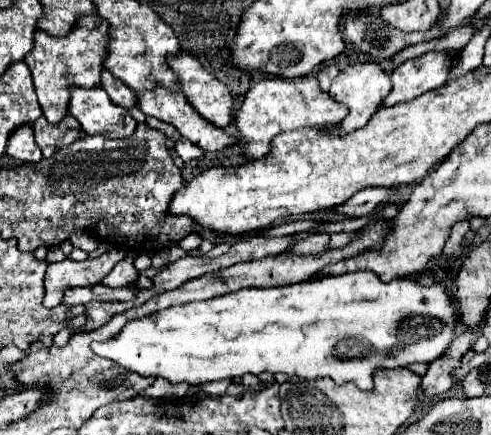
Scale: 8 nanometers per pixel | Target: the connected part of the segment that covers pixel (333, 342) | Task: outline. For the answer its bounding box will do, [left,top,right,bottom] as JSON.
[108,271,458,389]

